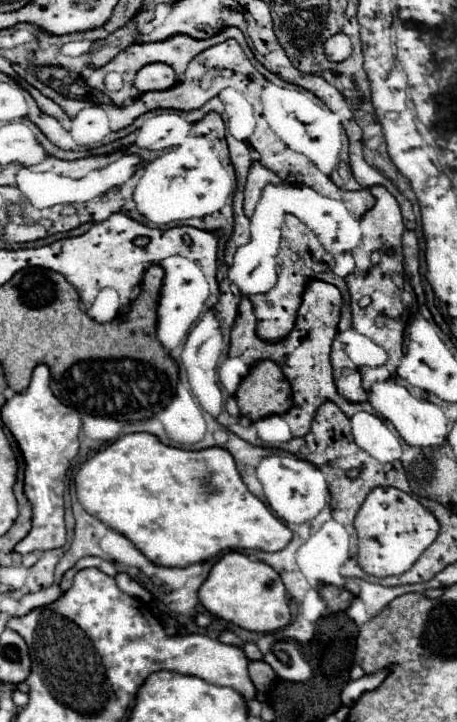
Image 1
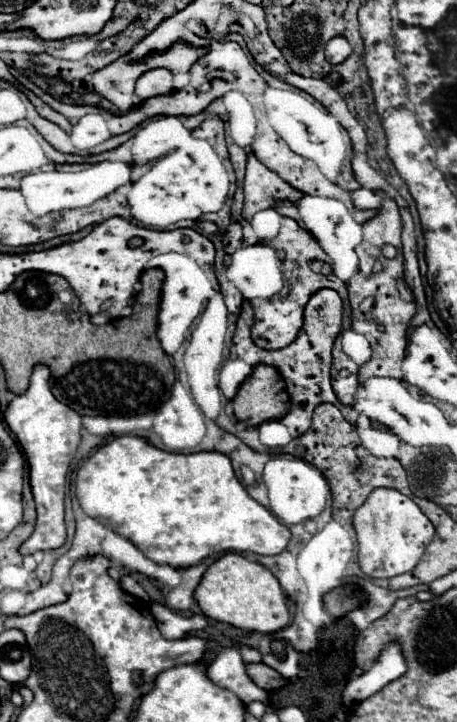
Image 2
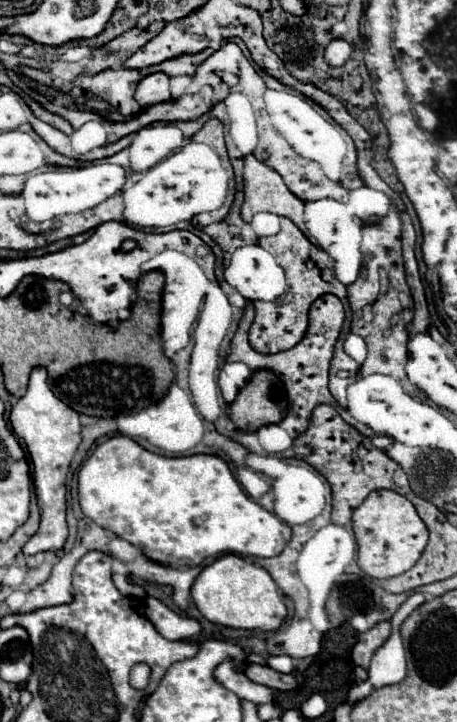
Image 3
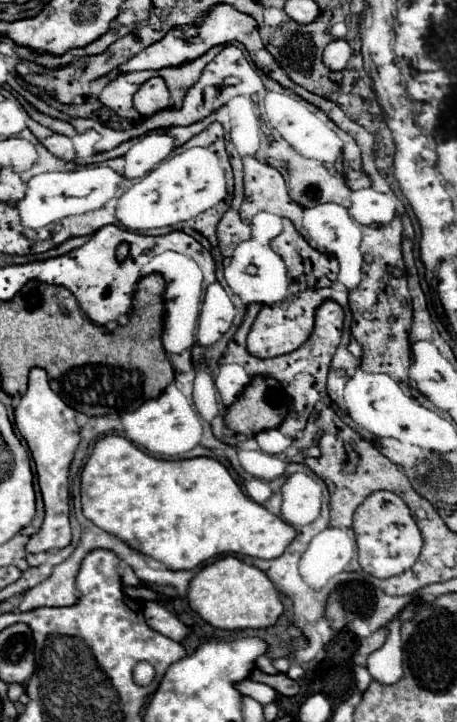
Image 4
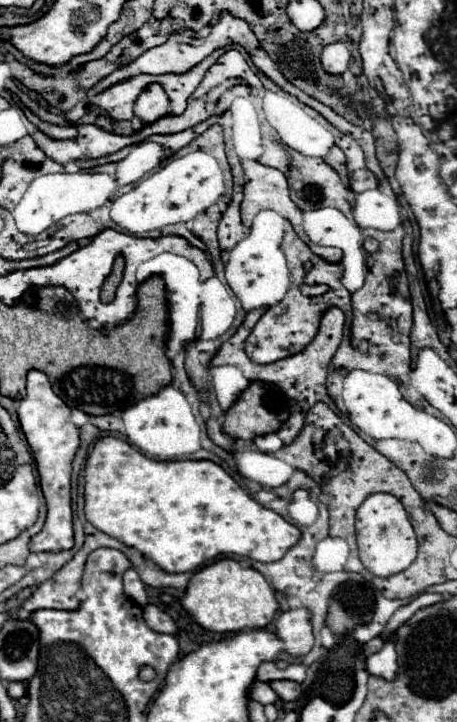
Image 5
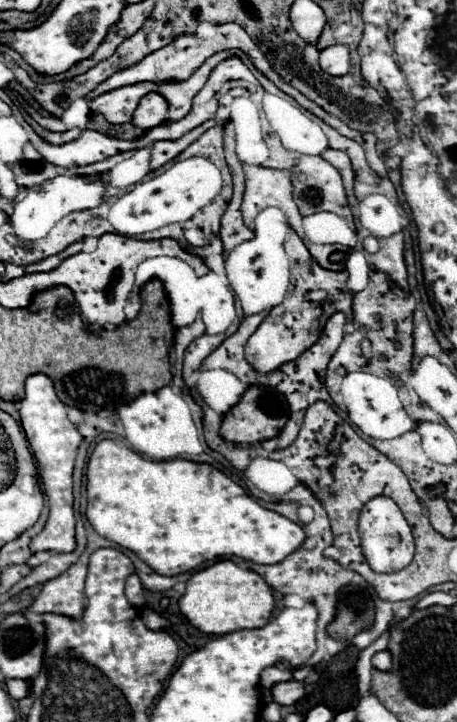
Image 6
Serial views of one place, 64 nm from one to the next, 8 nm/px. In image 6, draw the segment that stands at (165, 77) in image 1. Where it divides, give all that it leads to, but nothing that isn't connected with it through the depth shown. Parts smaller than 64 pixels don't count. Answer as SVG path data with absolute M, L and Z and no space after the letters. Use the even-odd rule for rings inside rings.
M150 92L140 100L132 122L136 126L140 126L142 130L148 130L148 128L154 128L154 126L162 124L164 120L168 120L166 98L158 92Z

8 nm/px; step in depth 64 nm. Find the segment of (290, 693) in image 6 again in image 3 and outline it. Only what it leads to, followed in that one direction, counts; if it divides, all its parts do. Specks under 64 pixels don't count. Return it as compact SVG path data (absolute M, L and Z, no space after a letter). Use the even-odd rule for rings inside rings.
M246 664L244 674L262 686L274 688L274 690L294 690L296 688L296 678L292 674L280 674L268 666L260 666L260 664Z

